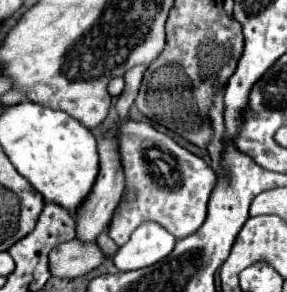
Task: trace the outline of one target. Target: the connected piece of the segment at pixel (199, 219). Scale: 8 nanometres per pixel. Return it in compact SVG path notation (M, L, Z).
M129 119L121 131L121 161L125 169L125 185L135 187L135 201L119 205L113 215L109 237L121 247L131 233L145 221L155 221L177 239L195 233L207 217L207 201L215 185L213 169L191 151L177 145L165 133L159 133L149 123Z

